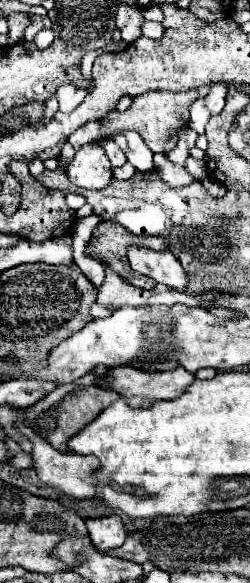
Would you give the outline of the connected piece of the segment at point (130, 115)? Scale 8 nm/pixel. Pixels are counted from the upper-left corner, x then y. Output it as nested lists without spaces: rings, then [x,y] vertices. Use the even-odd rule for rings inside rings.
[[[202,86],[200,90],[188,90],[186,94],[172,94],[172,92],[148,92],[148,94],[140,94],[132,100],[132,106],[126,112],[118,112],[112,110],[106,114],[106,118],[102,120],[102,130],[104,134],[118,134],[124,130],[136,130],[144,142],[152,152],[162,152],[168,154],[176,142],[178,142],[178,130],[188,126],[188,118],[190,118],[190,106],[192,106],[196,98],[202,98],[208,94],[208,86]]]

